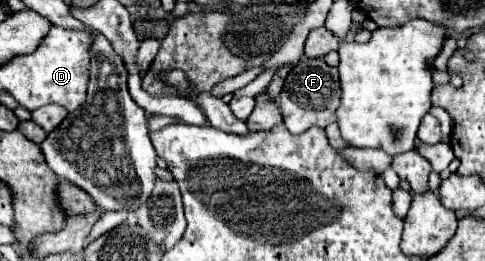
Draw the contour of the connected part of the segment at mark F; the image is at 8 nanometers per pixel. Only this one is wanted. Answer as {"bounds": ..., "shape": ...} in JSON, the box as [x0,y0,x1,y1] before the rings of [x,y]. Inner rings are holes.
{"bounds":[280,58,340,134],"shape":[[[310,58],[298,62],[284,82],[284,90],[280,92],[280,108],[284,116],[284,124],[292,134],[302,134],[312,126],[326,128],[336,122],[336,110],[340,106],[340,80],[338,70],[328,66],[322,58]]]}

